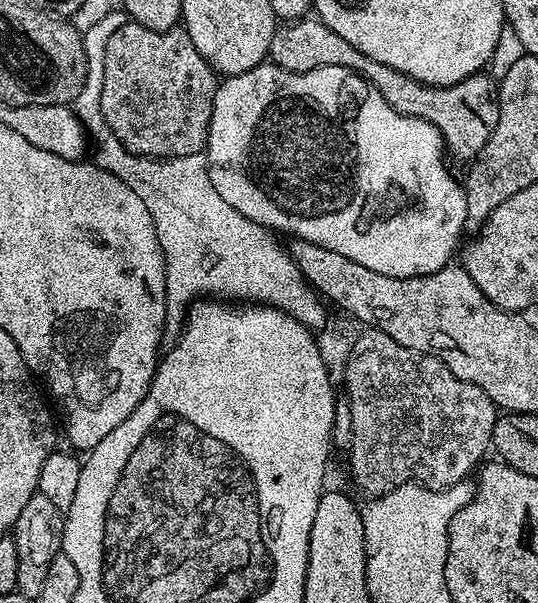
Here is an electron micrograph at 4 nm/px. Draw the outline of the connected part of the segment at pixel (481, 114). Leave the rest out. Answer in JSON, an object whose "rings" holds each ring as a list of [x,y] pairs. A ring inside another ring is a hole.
{"rings":[[[306,16],[282,25],[271,40],[269,58],[272,65],[295,72],[311,72],[316,66],[342,66],[362,74],[371,85],[379,88],[383,100],[387,100],[395,112],[430,122],[440,132],[445,149],[452,157],[454,154],[464,160],[476,158],[483,144],[487,144],[491,132],[495,132],[495,124],[499,124],[501,91],[498,79],[493,79],[489,72],[472,74],[454,86],[424,86],[395,68],[387,68],[387,64],[379,64],[379,60],[371,60],[371,56],[363,56],[355,44],[347,44],[343,36],[331,32],[331,28],[316,16]]]}

